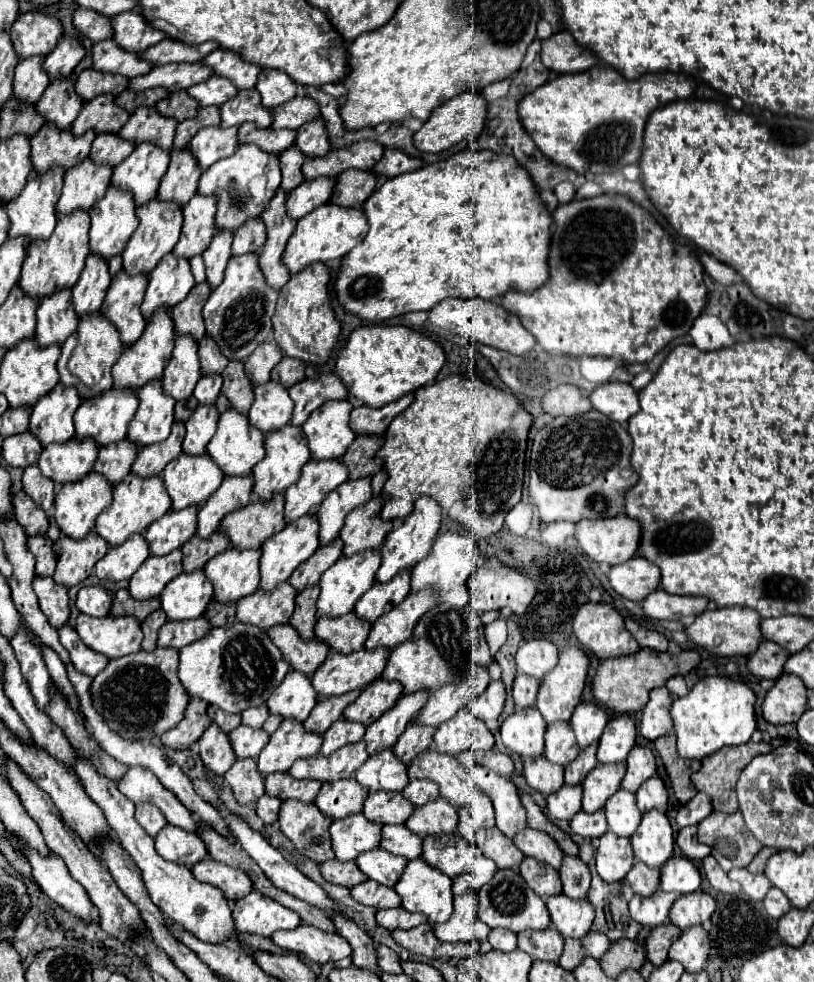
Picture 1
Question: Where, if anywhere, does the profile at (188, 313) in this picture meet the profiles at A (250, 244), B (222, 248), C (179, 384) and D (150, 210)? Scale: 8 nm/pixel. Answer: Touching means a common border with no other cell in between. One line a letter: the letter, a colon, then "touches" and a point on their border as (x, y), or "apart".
A: apart
B: touches (209, 283)
C: touches (190, 334)
D: apart

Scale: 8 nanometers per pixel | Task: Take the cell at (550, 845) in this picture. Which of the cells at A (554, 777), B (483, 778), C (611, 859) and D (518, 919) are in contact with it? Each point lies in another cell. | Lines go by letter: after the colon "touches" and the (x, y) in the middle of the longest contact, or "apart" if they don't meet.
A: apart
B: touches (519, 831)
C: apart
D: apart

